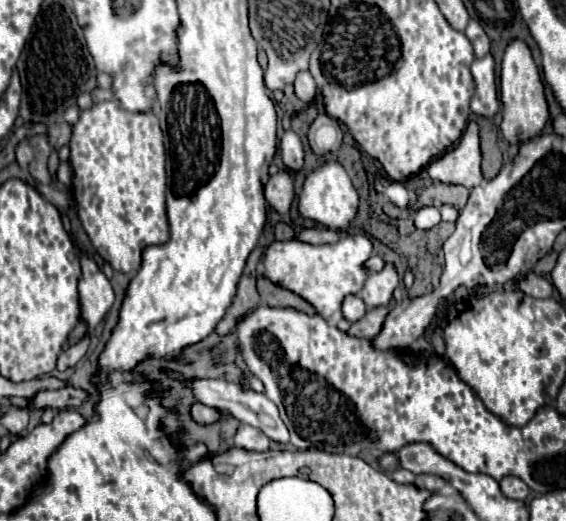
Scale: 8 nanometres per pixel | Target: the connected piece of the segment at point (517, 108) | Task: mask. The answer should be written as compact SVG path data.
M514 39L502 59L500 71L500 99L502 99L502 135L508 143L520 143L536 137L548 121L548 103L544 97L544 85L540 79L540 71L534 63L534 57L528 45L522 39Z

